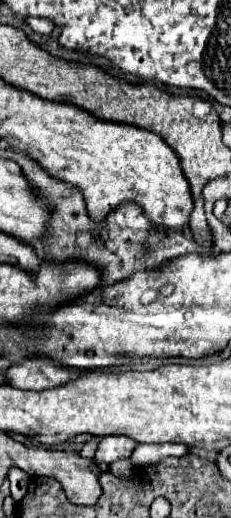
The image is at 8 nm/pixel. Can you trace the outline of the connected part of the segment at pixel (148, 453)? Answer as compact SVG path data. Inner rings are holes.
M138 443L130 455L134 467L156 465L166 457L182 457L188 453L188 447L182 443Z

